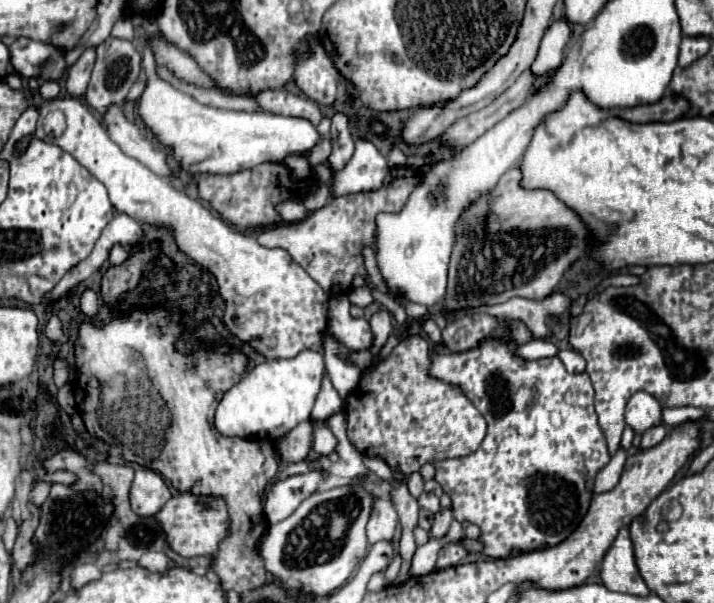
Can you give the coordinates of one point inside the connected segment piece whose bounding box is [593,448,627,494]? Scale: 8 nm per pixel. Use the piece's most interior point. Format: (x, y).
(607, 478)

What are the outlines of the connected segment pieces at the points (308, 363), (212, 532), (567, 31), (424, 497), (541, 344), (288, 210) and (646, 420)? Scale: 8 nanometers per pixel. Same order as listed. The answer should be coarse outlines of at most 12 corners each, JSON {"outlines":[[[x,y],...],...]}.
{"outlines":[[[303,350],[257,364],[219,402],[227,438],[309,420],[325,372]],[[177,494],[155,514],[183,558],[211,556],[227,536],[225,502]],[[567,20],[547,28],[537,58],[531,64],[535,78],[551,78],[563,64],[571,40]],[[429,492],[417,498],[421,508],[433,514],[441,508],[439,498]],[[545,338],[517,348],[527,360],[557,356],[559,348]],[[301,200],[279,202],[283,222],[297,222],[309,214]],[[647,392],[627,402],[625,422],[641,434],[661,422],[661,404]]]}

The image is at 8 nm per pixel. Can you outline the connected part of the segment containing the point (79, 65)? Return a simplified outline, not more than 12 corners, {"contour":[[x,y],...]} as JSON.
{"contour":[[87,48],[67,70],[67,90],[81,96],[87,90],[95,48]]}

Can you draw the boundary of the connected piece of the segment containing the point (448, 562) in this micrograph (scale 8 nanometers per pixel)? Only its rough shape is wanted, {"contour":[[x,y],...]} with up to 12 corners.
{"contour":[[461,544],[441,550],[437,568],[455,566],[467,558]]}

